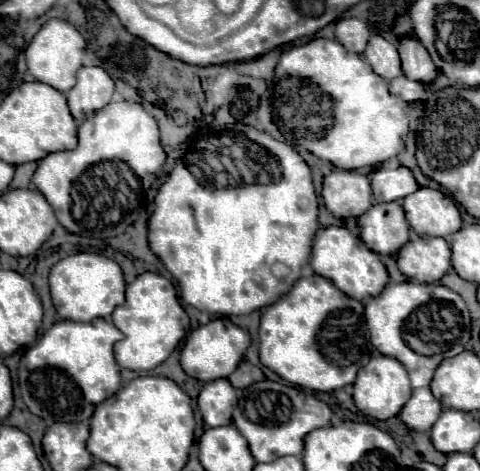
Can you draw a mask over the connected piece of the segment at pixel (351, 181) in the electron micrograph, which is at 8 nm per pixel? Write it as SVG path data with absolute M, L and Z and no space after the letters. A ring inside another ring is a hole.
M333 170L323 180L321 192L327 210L335 218L349 218L361 216L371 208L371 188L369 178L355 170Z

